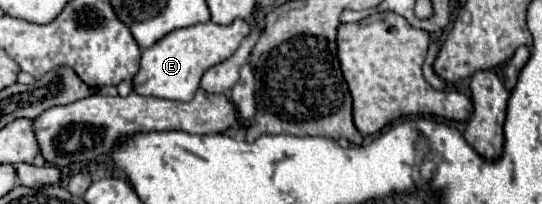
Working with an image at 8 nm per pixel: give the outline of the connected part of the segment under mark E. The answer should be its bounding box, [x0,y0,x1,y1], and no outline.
[133,20,249,100]

